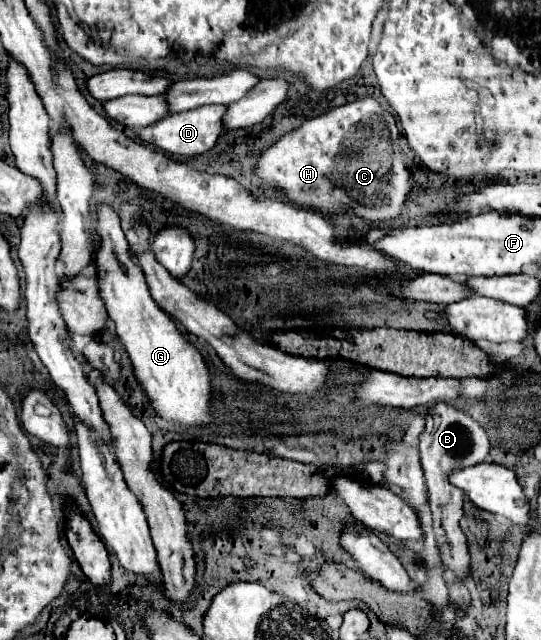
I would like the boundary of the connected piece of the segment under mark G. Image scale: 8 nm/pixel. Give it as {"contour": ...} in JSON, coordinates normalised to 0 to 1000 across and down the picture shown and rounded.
{"contour":[[[200,319],[177,322],[177,369],[181,388],[174,394],[174,413],[181,422],[181,450],[192,469],[200,497],[214,509],[214,522],[233,541],[233,550],[248,569],[248,584],[266,603],[288,644],[340,666],[392,663],[384,644],[388,625],[388,584],[370,550],[325,516],[314,494],[277,466],[266,425],[248,409],[233,372],[222,356],[222,341]]]}

